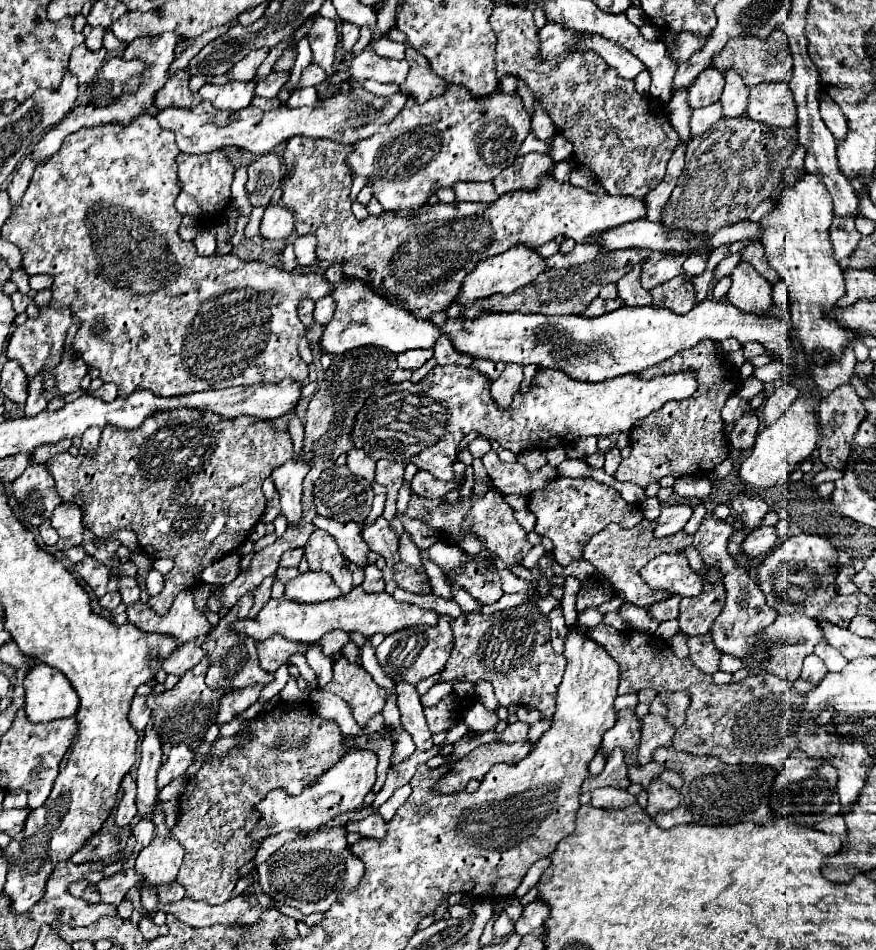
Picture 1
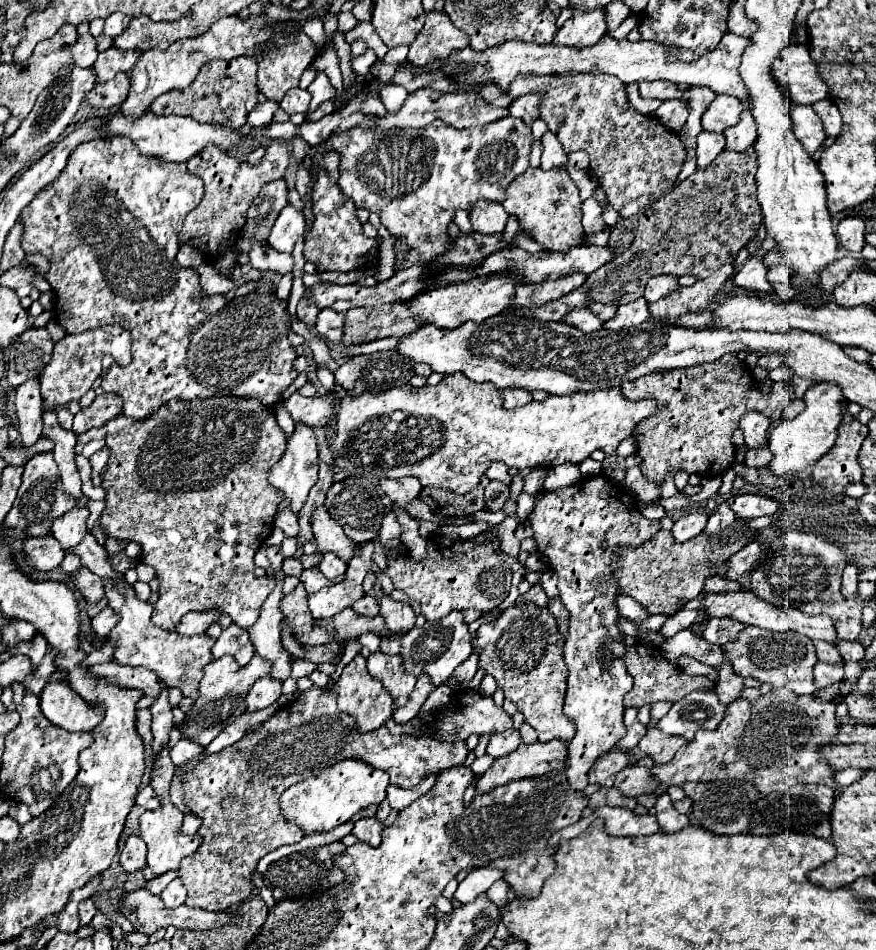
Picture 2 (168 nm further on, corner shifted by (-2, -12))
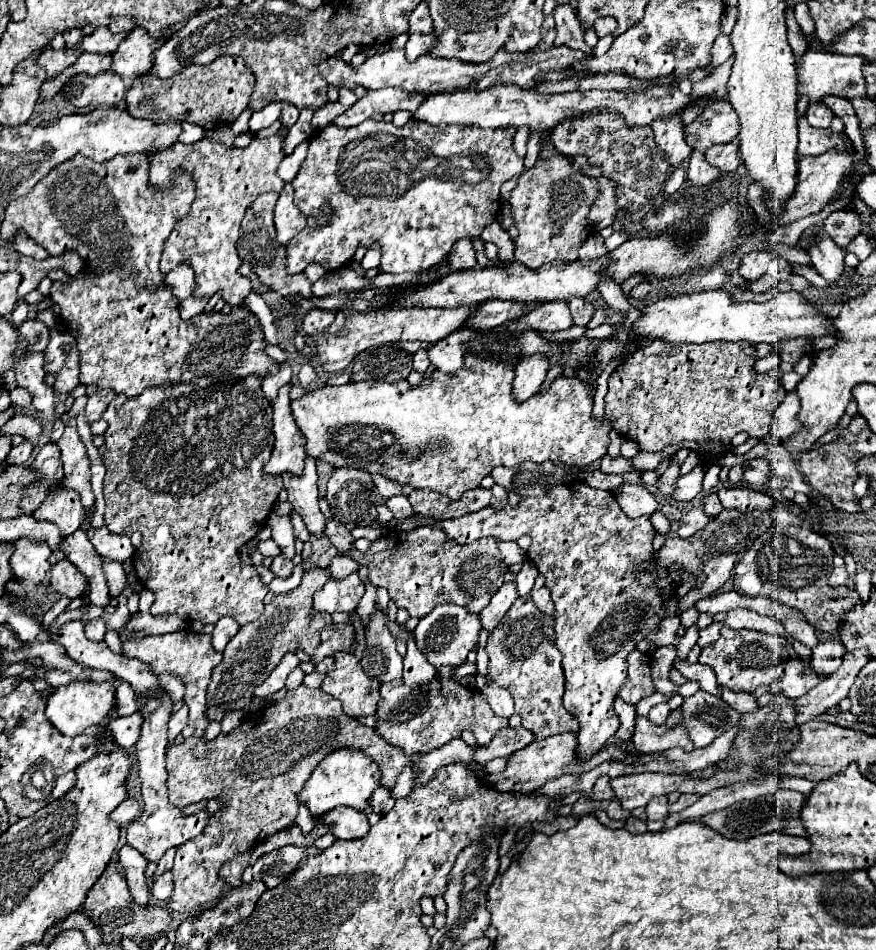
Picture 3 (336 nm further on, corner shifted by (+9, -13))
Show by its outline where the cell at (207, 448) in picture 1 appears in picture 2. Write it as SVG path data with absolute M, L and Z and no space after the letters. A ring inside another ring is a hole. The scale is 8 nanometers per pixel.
M253 397L173 399L145 419L125 421L123 415L117 415L107 427L115 429L107 433L111 457L107 463L109 471L103 479L107 507L101 515L101 527L107 529L109 537L137 541L141 545L141 561L157 571L161 597L155 603L153 623L163 629L175 629L177 621L189 611L219 609L243 625L243 629L249 629L277 583L273 577L259 579L253 573L253 557L271 535L277 507L283 501L283 493L267 481L269 469L281 459L287 445L287 435L271 409Z

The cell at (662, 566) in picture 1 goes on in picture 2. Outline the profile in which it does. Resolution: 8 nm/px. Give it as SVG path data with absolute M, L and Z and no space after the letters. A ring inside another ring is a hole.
M737 591L737 593L725 593L725 595L715 595L715 593L707 593L703 599L703 609L709 611L711 617L733 617L745 625L757 625L757 627L765 627L765 629L773 629L773 631L799 631L803 635L809 635L811 639L821 637L827 641L835 641L835 627L833 621L827 615L807 615L801 613L797 609L785 609L785 607L775 607L759 597L755 597L751 591Z

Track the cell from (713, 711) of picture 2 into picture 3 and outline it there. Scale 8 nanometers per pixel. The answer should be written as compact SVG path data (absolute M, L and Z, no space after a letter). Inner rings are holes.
M702 690L694 696L684 698L680 714L682 718L678 726L688 730L690 740L696 748L708 746L714 738L734 728L740 718L740 714L736 710L730 710L730 706L718 696L712 696Z

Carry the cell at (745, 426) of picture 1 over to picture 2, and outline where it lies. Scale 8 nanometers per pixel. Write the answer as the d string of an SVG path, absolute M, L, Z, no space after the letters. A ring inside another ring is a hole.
M749 449L745 455L745 465L761 469L761 467L767 467L771 459L773 459L773 455L769 449Z

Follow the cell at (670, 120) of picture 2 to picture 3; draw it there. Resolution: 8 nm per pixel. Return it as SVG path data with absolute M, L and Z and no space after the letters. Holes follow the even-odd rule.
M678 116L658 118L658 122L654 122L652 130L654 130L654 140L656 140L658 148L670 158L672 166L682 164L690 156L692 148L684 140L684 134L682 134L684 128L682 128Z

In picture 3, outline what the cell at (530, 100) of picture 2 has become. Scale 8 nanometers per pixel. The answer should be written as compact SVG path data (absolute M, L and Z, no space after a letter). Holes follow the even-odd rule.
M522 126L516 130L513 139L514 149L516 150L519 156L522 156L522 158L524 158L526 155L526 143L529 134L530 134L529 128L527 126Z

